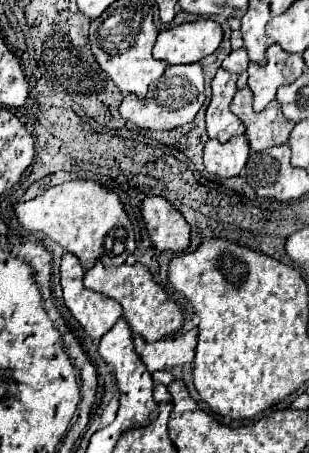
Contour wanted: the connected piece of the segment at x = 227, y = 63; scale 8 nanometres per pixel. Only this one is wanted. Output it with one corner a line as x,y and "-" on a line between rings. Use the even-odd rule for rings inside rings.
239,48
239,50
233,50
225,60
223,60
223,68
233,72
233,74
241,74
245,72
249,66
249,56
245,52
245,48

